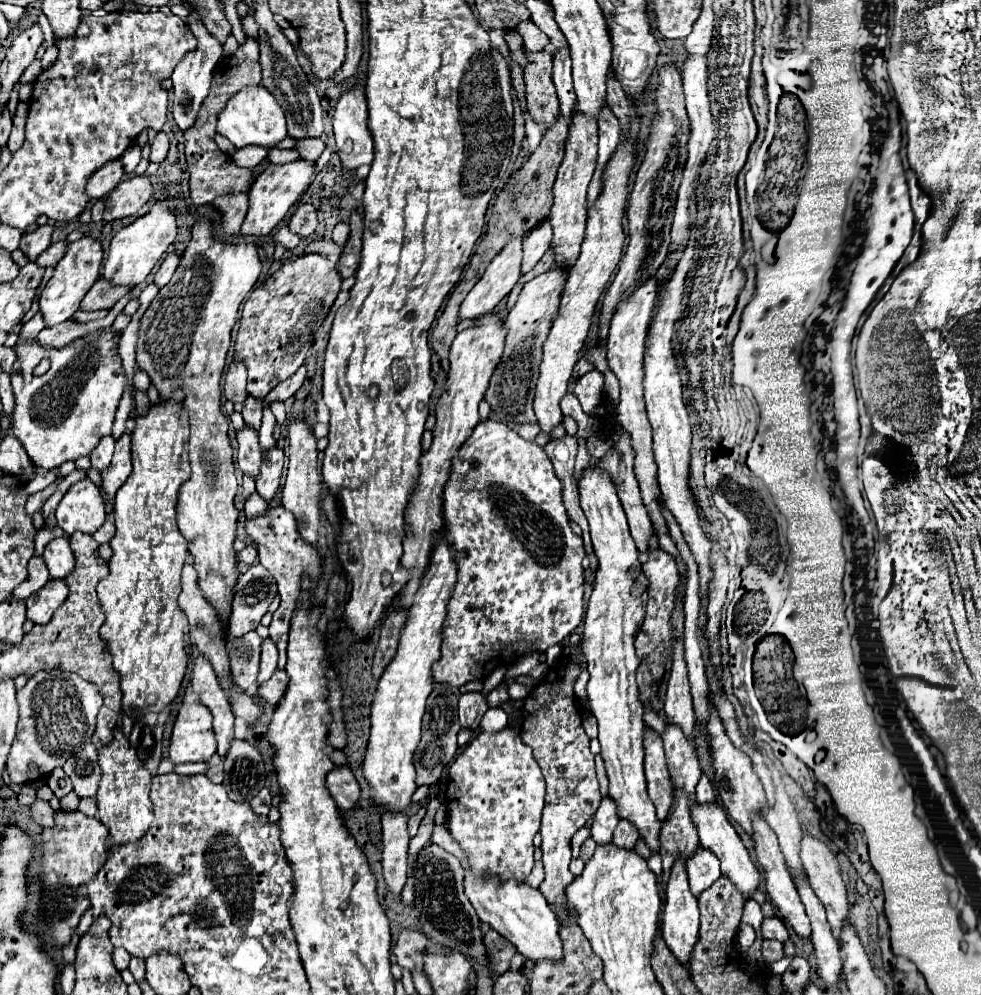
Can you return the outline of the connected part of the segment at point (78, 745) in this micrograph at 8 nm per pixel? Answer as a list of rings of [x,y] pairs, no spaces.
[[[43,670],[29,678],[17,692],[19,724],[17,736],[7,758],[7,770],[13,784],[25,784],[45,778],[53,768],[63,766],[73,752],[79,752],[95,732],[95,716],[103,704],[97,686],[79,674],[65,670]]]

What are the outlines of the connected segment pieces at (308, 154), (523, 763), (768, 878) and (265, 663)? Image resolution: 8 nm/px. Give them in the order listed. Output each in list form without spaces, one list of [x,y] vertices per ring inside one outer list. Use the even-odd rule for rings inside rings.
[[[309,138],[309,140],[295,140],[295,148],[299,150],[301,158],[315,162],[315,160],[319,160],[325,144],[321,138]]]
[[[503,728],[497,732],[479,732],[469,744],[465,744],[463,748],[459,748],[453,764],[449,766],[449,774],[447,774],[447,790],[445,790],[445,808],[447,808],[447,828],[449,834],[453,836],[453,840],[461,846],[461,850],[465,852],[465,862],[469,864],[473,874],[485,876],[485,878],[493,878],[497,876],[499,882],[507,882],[511,878],[515,878],[517,882],[525,882],[525,878],[529,876],[531,868],[533,868],[533,836],[539,832],[539,820],[541,820],[541,810],[543,810],[543,796],[545,796],[545,780],[543,774],[539,770],[539,766],[535,764],[533,752],[527,744],[523,744],[519,732],[515,732],[513,728]]]
[[[753,812],[751,816],[751,824],[753,824],[753,848],[755,848],[755,856],[757,856],[757,862],[761,864],[763,872],[765,872],[765,882],[767,882],[767,894],[771,898],[771,902],[775,904],[777,912],[781,918],[785,918],[785,922],[803,938],[809,938],[811,934],[811,926],[809,926],[809,918],[805,914],[805,908],[799,900],[799,894],[797,894],[797,888],[787,872],[787,866],[785,866],[785,860],[783,860],[783,854],[779,850],[779,844],[777,844],[777,834],[767,826],[767,822],[763,820],[763,816],[759,816],[759,812]]]
[[[267,638],[261,644],[261,668],[259,668],[259,674],[257,674],[257,684],[261,686],[261,682],[269,680],[275,670],[277,670],[277,648],[275,648],[273,640]]]

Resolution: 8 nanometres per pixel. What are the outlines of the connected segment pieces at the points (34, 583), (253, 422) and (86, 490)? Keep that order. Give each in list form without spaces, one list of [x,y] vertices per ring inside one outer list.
[[[33,556],[27,564],[27,578],[13,590],[13,598],[15,600],[25,600],[29,598],[31,594],[35,594],[47,580],[49,580],[49,572],[47,572],[47,566],[43,562],[41,556]]]
[[[249,396],[249,398],[243,402],[241,414],[243,414],[243,420],[245,420],[245,424],[247,424],[249,428],[259,430],[259,426],[261,426],[261,414],[263,414],[263,404],[261,404],[261,400]]]
[[[89,478],[73,484],[59,502],[55,518],[69,536],[77,530],[93,534],[105,522],[105,508],[97,486]]]

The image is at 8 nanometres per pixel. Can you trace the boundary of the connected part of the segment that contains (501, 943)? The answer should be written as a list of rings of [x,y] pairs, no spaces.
[[[489,930],[483,936],[483,942],[485,942],[489,958],[491,958],[491,970],[493,970],[493,974],[507,972],[509,964],[511,964],[511,958],[515,956],[515,948],[499,932],[495,932],[495,930]]]

